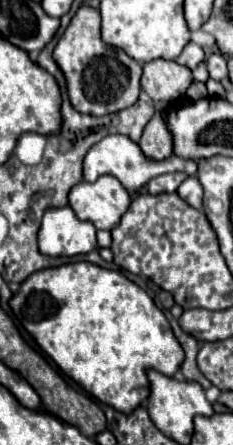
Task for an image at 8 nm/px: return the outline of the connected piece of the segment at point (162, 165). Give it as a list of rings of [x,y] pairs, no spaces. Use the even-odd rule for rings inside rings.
[[[113,134],[113,136],[105,136],[101,142],[97,142],[95,146],[89,148],[89,152],[85,154],[85,160],[83,160],[83,180],[87,182],[95,182],[99,176],[103,174],[111,174],[115,176],[129,192],[137,192],[141,186],[145,186],[153,176],[159,176],[159,174],[165,174],[165,172],[185,172],[189,176],[195,176],[197,174],[197,164],[193,160],[183,160],[183,158],[169,158],[169,160],[163,160],[163,162],[153,162],[149,158],[143,156],[141,148],[129,140],[127,136],[121,136],[121,134]]]

